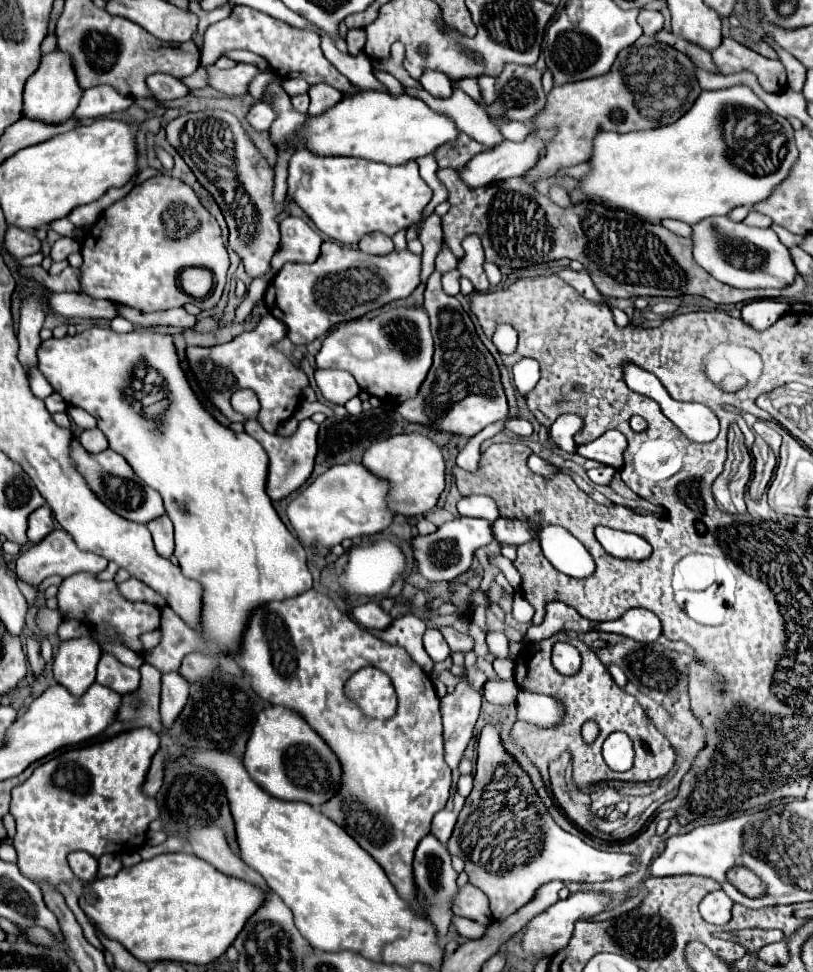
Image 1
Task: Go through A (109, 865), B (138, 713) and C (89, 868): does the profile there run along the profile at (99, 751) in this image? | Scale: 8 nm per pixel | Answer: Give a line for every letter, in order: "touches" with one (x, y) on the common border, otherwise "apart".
A: touches (109, 852)
B: touches (130, 729)
C: touches (75, 851)

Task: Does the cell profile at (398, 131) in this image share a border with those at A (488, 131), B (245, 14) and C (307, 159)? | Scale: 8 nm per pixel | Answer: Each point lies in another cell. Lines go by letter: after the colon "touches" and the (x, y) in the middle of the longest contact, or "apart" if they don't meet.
A: touches (434, 110)
B: touches (352, 93)
C: touches (353, 156)

